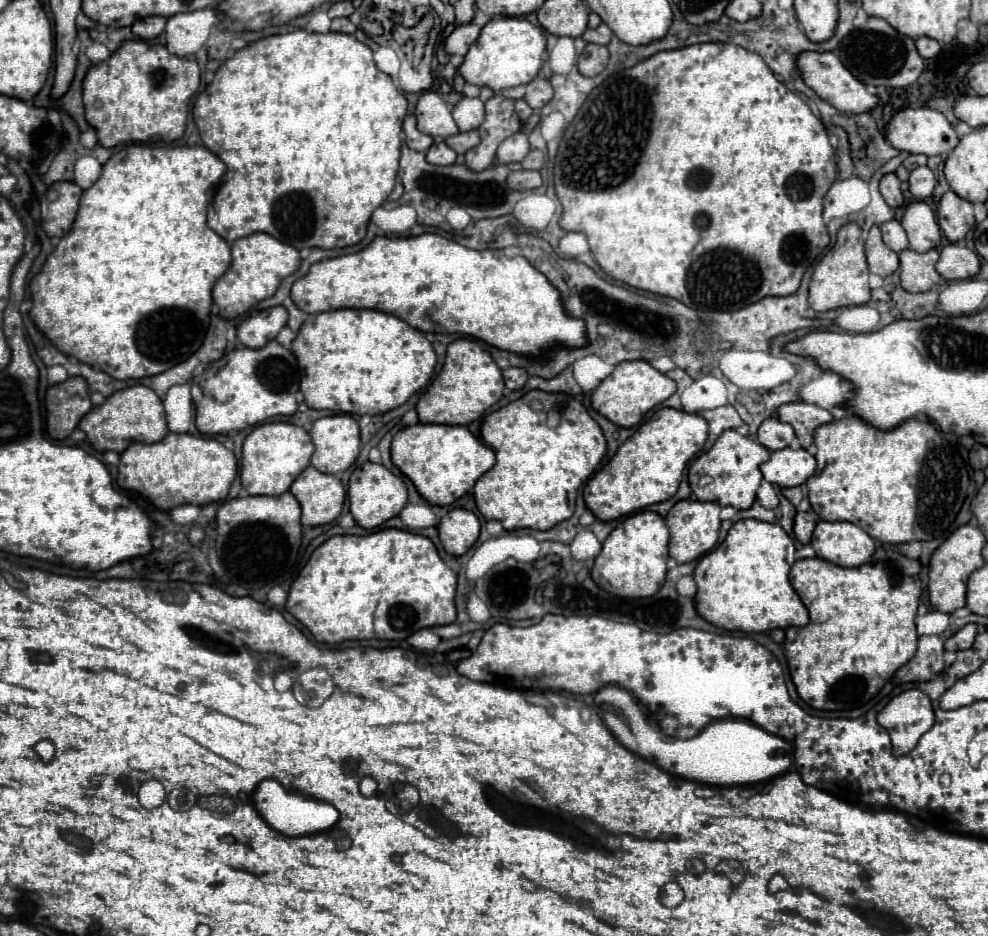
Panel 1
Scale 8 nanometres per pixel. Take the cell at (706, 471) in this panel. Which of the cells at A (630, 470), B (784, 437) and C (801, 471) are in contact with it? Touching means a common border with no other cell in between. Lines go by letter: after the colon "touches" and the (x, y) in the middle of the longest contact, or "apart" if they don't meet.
A: touches (694, 457)
B: touches (762, 445)
C: touches (763, 463)

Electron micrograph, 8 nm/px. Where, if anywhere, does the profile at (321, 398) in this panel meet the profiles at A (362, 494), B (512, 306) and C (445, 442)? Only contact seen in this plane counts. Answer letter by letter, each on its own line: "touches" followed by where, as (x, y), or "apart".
A: apart
B: touches (374, 309)
C: apart

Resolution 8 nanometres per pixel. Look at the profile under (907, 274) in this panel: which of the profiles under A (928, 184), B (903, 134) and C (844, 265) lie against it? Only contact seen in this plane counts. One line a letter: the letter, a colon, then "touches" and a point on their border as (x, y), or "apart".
A: apart
B: apart
C: apart

